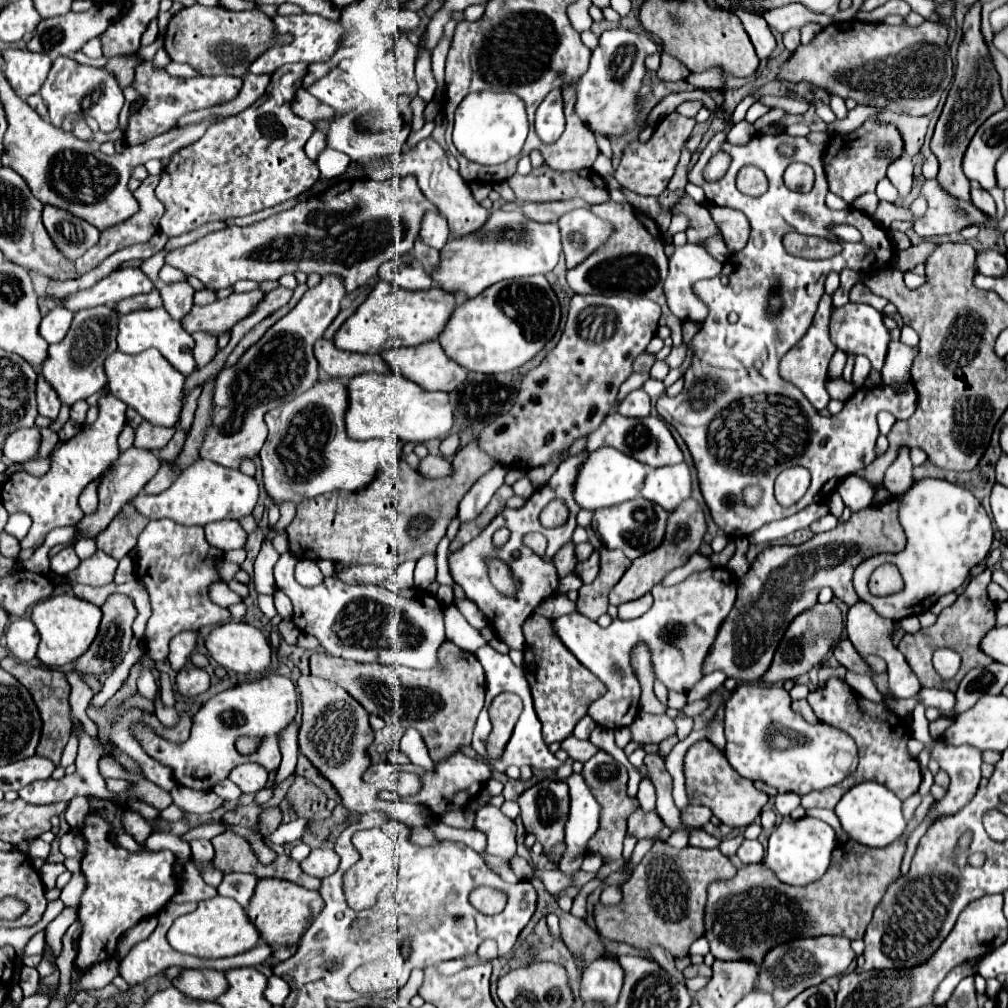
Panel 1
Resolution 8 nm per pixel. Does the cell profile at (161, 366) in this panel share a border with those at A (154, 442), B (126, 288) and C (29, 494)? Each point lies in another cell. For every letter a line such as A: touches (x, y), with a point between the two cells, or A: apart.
A: touches (158, 425)
B: apart
C: touches (119, 399)

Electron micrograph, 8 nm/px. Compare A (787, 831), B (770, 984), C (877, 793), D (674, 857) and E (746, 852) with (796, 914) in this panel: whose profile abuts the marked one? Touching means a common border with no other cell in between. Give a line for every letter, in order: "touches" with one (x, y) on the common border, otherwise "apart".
A: touches (795, 884)
B: touches (803, 938)
C: touches (873, 846)
D: touches (707, 898)
E: touches (751, 863)

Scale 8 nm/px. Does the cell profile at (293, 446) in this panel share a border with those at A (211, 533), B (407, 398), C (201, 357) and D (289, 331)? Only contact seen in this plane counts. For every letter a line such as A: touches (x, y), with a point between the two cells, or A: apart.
A: apart
B: touches (346, 412)
C: apart
D: touches (279, 406)

